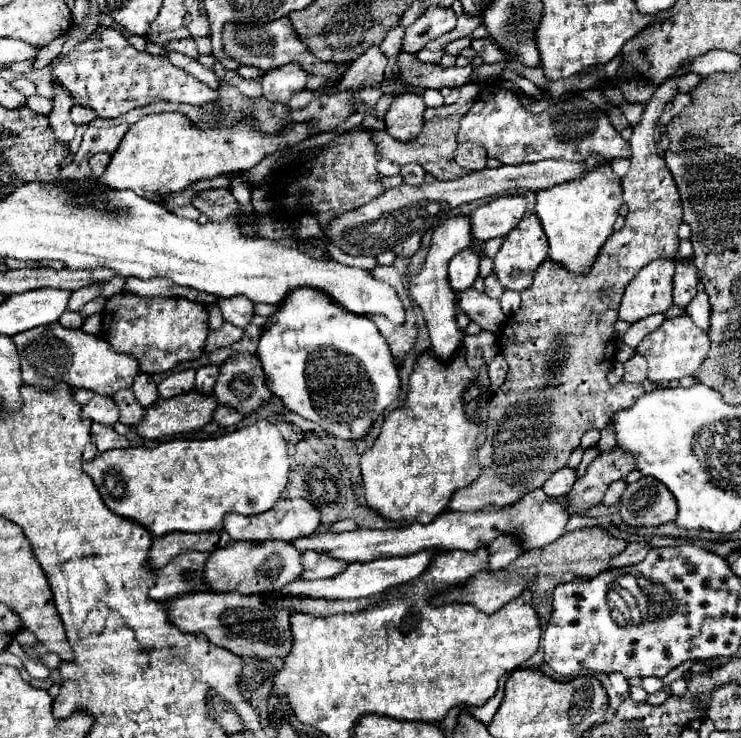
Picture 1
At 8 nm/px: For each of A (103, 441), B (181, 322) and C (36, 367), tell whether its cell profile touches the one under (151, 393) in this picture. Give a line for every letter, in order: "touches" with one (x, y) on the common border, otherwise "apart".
A: apart
B: touches (144, 372)
C: touches (133, 379)

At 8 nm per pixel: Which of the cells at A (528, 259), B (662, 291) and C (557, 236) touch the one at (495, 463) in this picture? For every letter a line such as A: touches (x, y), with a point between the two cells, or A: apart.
A: touches (533, 276)
B: touches (634, 277)
C: touches (592, 264)

